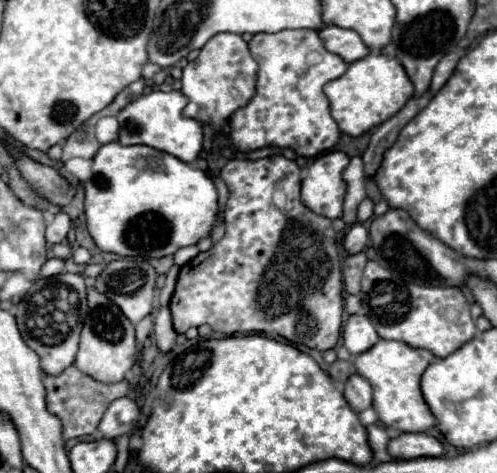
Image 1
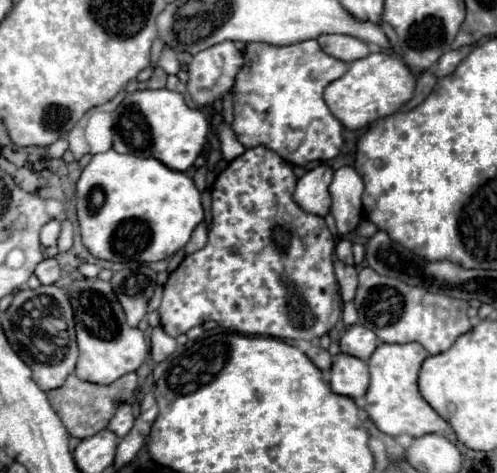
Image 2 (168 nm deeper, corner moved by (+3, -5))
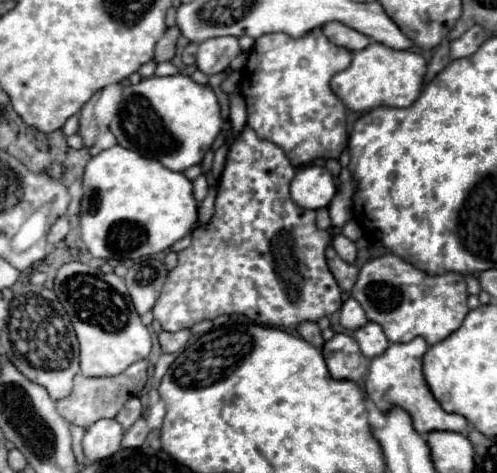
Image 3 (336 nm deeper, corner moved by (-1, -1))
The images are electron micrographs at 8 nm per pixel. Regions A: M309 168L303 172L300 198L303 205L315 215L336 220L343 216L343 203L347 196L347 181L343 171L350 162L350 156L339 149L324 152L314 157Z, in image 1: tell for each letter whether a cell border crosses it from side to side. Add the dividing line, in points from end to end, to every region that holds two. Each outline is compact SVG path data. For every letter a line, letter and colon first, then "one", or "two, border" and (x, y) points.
A: one

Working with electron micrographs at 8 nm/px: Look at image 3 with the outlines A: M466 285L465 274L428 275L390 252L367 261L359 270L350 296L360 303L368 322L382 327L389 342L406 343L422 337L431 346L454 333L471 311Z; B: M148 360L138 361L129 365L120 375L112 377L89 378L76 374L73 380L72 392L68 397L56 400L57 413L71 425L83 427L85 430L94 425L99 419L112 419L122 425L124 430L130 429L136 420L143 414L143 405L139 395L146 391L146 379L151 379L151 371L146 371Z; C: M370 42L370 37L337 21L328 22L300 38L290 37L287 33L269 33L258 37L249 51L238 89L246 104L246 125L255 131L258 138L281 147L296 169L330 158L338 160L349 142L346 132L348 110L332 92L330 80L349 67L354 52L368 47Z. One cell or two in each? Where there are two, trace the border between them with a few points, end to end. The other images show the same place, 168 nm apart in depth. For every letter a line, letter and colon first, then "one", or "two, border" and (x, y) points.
A: one
B: two, border (138, 396), (131, 396), (123, 404), (115, 417)
C: two, border (321, 28), (321, 31), (334, 44), (346, 48), (352, 54)

